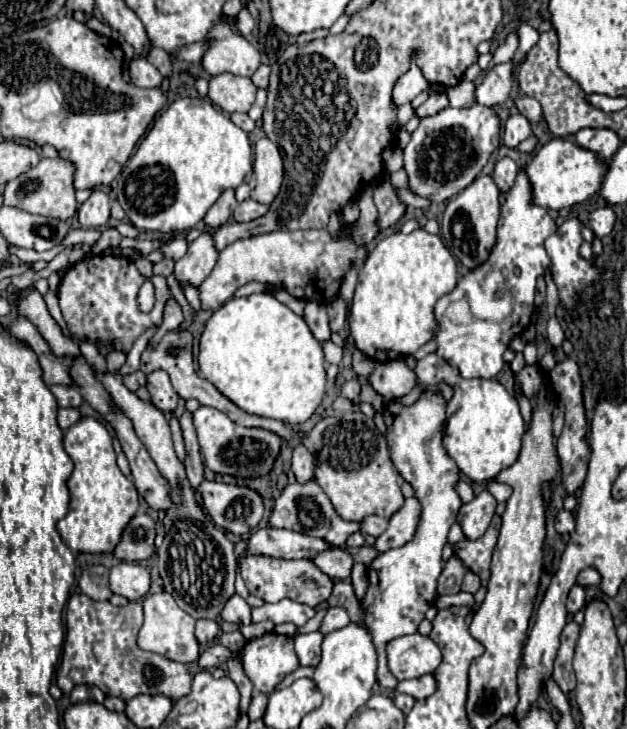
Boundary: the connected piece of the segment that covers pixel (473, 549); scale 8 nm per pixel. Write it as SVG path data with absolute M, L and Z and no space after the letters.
M494 516L492 524L488 526L488 530L482 538L478 538L478 540L464 538L454 544L454 554L464 562L464 566L468 570L472 570L474 574L480 576L481 589L474 594L475 609L481 605L486 595L486 584L490 578L490 556L494 552L498 532L500 532L500 516Z

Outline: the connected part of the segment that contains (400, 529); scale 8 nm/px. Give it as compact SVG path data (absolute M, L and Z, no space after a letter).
M408 498L404 506L392 514L386 532L376 538L374 548L378 552L386 552L390 548L400 548L406 542L410 542L416 532L418 518L420 518L420 504L416 498Z

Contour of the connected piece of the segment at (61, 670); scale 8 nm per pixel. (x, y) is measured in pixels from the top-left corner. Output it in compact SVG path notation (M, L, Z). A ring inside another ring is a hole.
M74 594L66 606L66 640L62 662L56 672L56 684L64 694L76 686L88 684L100 688L106 696L130 700L138 694L166 696L180 700L192 688L192 674L186 664L168 660L154 652L144 652L136 644L142 626L142 604L112 606L110 602L96 602L84 594Z

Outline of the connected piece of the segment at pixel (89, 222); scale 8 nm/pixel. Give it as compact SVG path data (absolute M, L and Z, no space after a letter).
M94 190L90 194L90 198L78 206L78 222L84 228L90 230L98 230L100 226L104 226L110 218L110 200L108 194L102 190Z

